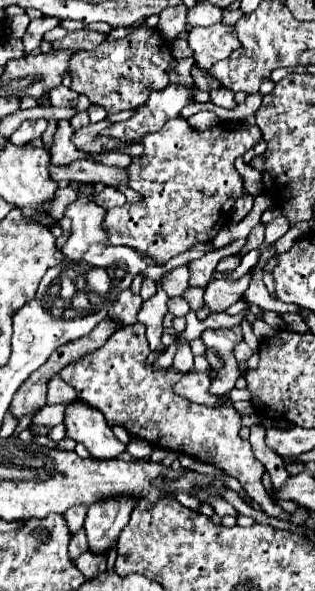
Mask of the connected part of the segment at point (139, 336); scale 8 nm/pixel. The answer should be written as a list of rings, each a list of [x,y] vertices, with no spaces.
[[[142,323],[118,329],[98,351],[66,365],[58,375],[62,381],[72,385],[78,397],[98,409],[108,425],[122,425],[132,437],[146,439],[154,447],[162,447],[176,453],[192,455],[204,463],[214,465],[226,475],[238,479],[254,503],[272,517],[286,519],[286,511],[274,503],[264,485],[264,465],[254,457],[250,441],[240,439],[240,413],[234,407],[204,407],[190,403],[180,395],[174,395],[170,387],[182,377],[180,373],[160,373],[146,367],[148,341]]]

